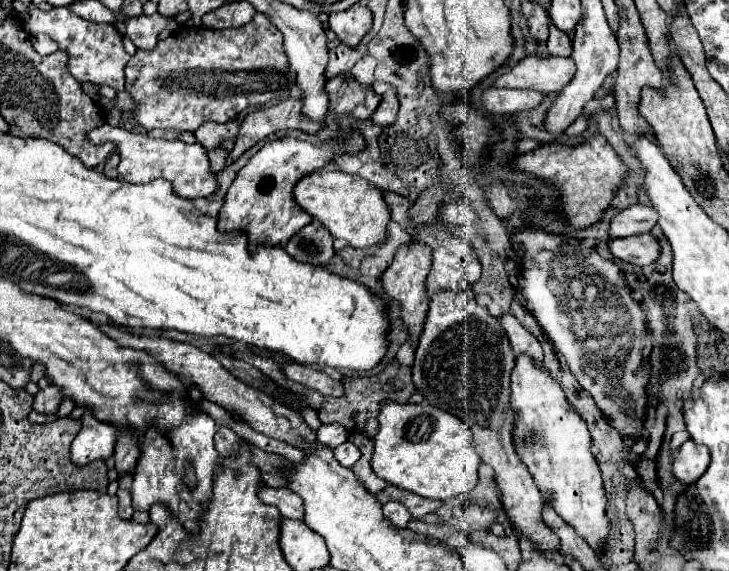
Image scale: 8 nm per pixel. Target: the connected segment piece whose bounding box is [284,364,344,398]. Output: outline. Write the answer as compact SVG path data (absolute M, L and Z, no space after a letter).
M290 364L290 366L284 366L284 374L290 380L294 380L294 382L298 382L302 386L318 390L324 396L336 396L336 398L344 396L342 382L332 378L332 376L328 376L322 370L314 370L314 368L304 366L304 364Z

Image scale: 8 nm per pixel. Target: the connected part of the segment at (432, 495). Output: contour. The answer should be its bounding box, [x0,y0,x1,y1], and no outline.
[372,402,480,502]

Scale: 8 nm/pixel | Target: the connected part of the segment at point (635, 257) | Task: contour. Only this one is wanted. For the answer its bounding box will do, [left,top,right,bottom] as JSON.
[610,234,660,266]

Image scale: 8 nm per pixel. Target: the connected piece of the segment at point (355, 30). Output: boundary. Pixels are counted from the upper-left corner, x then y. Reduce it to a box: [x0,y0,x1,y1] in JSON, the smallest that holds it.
[328,4,372,46]

